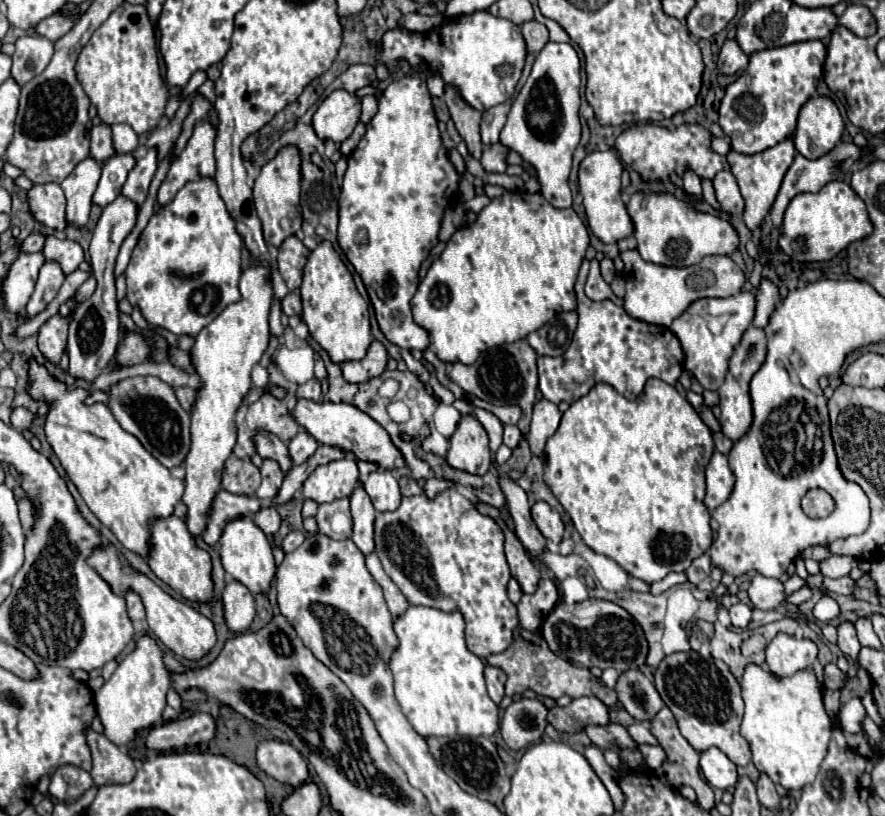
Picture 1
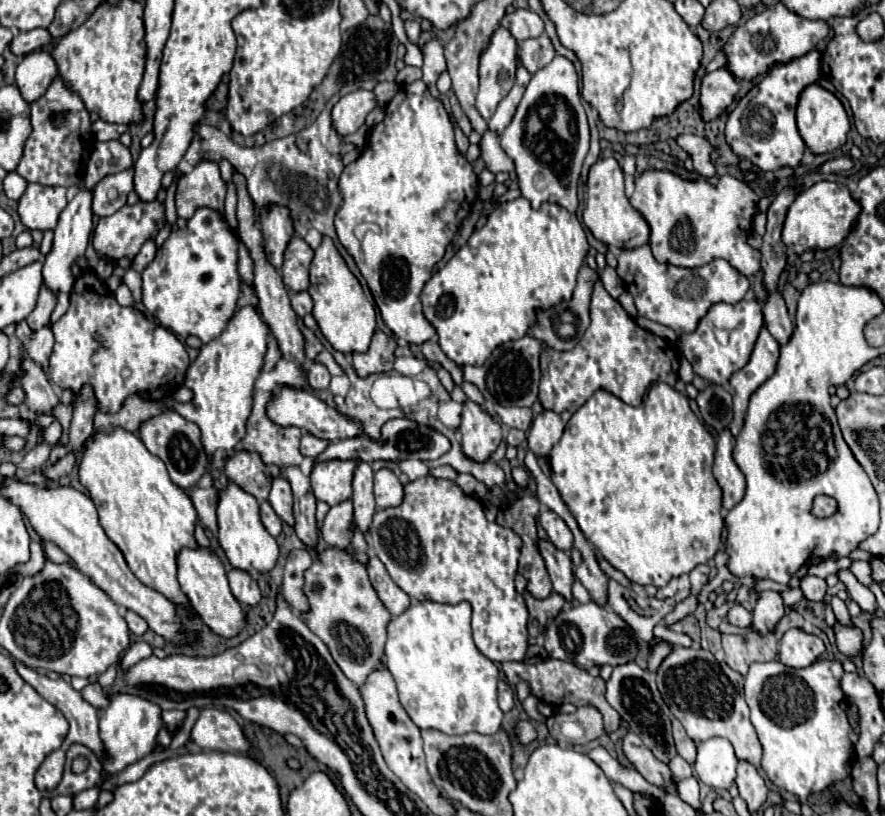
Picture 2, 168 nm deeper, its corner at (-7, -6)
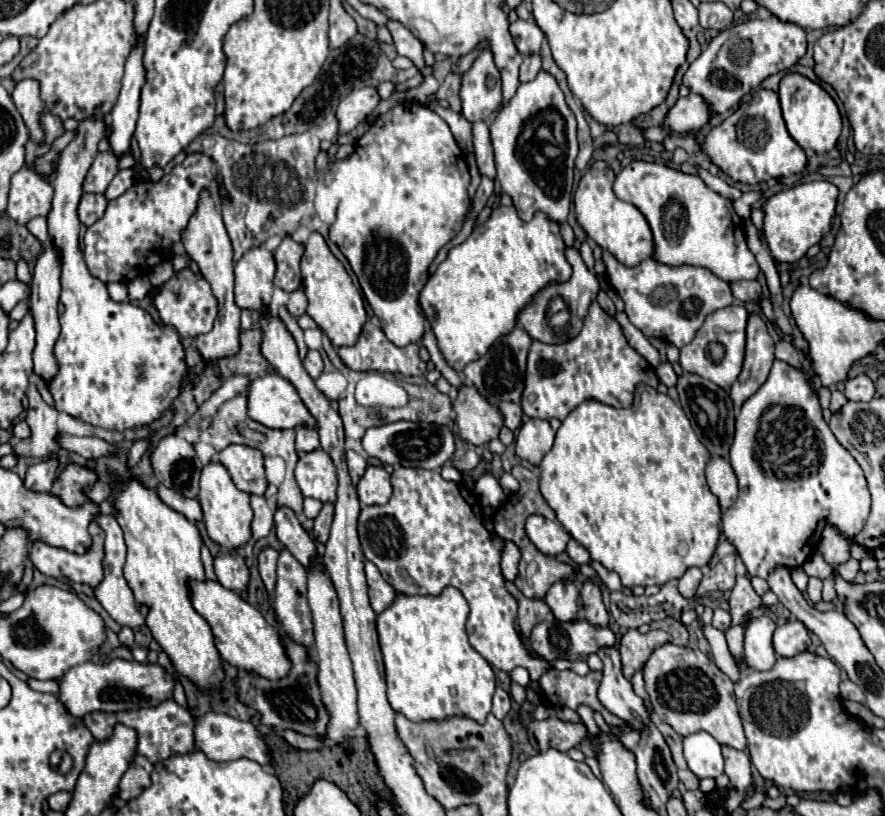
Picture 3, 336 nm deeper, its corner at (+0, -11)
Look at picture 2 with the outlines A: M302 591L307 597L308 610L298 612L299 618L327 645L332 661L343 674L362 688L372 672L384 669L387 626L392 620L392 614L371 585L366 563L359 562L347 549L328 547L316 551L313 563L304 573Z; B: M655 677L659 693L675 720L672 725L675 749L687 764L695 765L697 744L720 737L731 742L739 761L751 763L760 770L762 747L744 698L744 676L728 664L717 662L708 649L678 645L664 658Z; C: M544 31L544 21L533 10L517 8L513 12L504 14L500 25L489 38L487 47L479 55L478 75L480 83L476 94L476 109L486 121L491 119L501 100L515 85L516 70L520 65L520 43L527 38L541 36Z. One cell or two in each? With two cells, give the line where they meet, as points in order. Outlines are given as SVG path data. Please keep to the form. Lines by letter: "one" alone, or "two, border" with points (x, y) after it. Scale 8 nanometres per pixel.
A: one
B: two, border (675, 721), (677, 720), (681, 724), (686, 735), (695, 745)
C: two, border (500, 25), (510, 33), (519, 43)

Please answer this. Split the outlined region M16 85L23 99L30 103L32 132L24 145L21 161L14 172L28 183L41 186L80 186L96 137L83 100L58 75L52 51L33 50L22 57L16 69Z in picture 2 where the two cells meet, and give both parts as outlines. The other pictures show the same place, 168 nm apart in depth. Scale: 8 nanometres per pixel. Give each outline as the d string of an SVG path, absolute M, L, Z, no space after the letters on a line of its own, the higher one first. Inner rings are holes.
M33 50L22 57L16 69L17 89L26 102L34 102L43 96L51 81L58 76L58 66L52 51Z
M59 75L51 81L43 96L30 103L32 132L24 145L21 161L14 172L28 183L41 186L80 186L96 137L92 121L83 100Z

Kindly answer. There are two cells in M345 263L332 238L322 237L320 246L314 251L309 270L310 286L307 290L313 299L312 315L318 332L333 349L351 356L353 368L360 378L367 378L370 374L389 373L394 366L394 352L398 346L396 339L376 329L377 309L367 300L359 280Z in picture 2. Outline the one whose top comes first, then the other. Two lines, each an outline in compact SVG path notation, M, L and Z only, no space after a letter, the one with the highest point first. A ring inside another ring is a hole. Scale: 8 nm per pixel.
M322 237L314 251L309 270L310 286L307 290L313 299L312 315L319 334L328 340L333 349L345 355L365 353L376 332L376 307L367 300L356 276L349 270L332 238Z
M376 329L367 352L351 355L356 374L360 378L367 378L370 374L391 372L397 346L395 338Z

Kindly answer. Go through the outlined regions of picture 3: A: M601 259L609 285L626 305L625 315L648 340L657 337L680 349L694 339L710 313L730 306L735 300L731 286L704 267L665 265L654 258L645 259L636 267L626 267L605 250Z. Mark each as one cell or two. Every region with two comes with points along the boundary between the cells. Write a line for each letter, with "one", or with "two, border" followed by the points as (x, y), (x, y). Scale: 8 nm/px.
A: one

